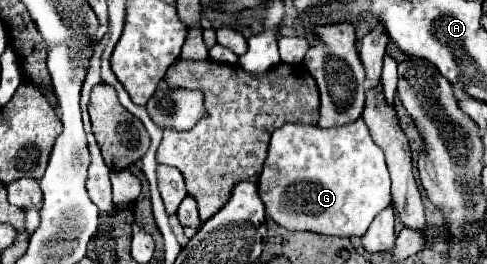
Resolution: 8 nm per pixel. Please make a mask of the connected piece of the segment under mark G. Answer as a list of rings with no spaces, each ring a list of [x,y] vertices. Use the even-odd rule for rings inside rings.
[[[362,118],[334,128],[302,122],[280,126],[270,138],[258,192],[278,226],[324,236],[362,236],[374,216],[392,204],[384,152],[370,138]]]

